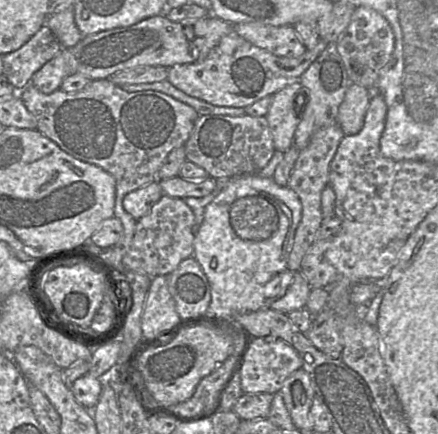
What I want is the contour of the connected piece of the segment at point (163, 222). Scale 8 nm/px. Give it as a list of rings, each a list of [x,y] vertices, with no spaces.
[[[164,194],[151,210],[137,220],[131,245],[122,263],[128,271],[150,278],[171,274],[185,259],[193,256],[195,216],[180,198]]]

